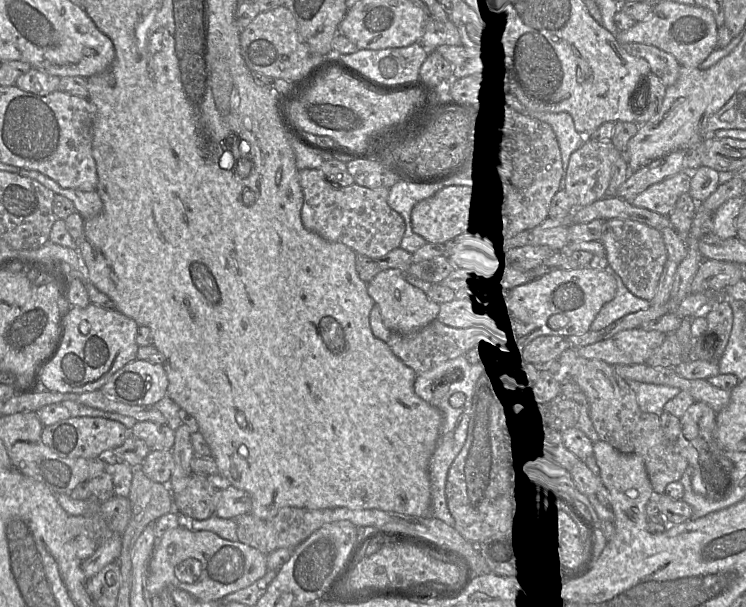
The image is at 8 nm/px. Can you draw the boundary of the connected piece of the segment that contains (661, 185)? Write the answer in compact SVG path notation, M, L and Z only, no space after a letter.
M681 171L652 184L636 195L630 202L634 206L668 216L674 209L678 198L689 192L691 173Z

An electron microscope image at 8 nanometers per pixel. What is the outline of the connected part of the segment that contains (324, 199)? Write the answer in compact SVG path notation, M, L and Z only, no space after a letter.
M308 168L299 171L299 182L304 194L301 221L309 231L328 241L343 243L356 254L370 258L381 258L399 248L405 223L387 203L390 188L367 188L356 183L339 187L329 183L319 169Z

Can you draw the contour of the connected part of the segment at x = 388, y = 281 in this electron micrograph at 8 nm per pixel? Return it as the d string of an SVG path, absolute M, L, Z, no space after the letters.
M397 269L384 270L367 283L367 290L379 306L385 327L400 334L410 334L436 320L440 306L430 301L424 291L408 283L404 274Z

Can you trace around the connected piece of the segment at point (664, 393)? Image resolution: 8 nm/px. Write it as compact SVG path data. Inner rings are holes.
M624 379L634 390L637 403L644 412L655 413L660 416L664 412L664 405L680 393L677 387L644 383Z

